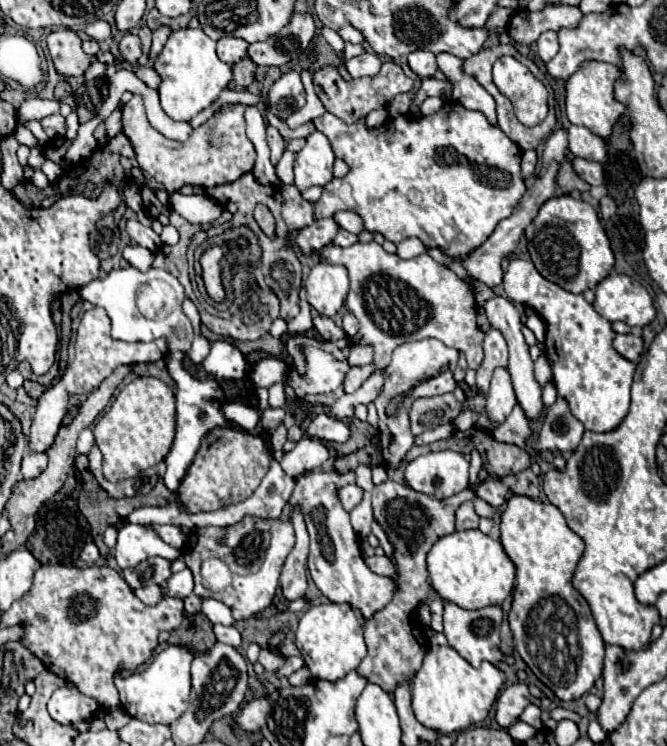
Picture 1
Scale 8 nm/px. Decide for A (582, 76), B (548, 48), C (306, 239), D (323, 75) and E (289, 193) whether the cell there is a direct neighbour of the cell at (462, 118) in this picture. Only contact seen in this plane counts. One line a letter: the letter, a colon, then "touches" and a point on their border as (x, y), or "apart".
A: apart
B: apart
C: touches (324, 218)
D: touches (342, 119)
E: touches (313, 211)

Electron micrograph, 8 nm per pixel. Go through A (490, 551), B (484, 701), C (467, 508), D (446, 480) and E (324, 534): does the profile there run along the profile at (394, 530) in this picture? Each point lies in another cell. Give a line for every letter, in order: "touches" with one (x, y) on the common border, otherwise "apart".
A: touches (426, 558)
B: touches (419, 667)
C: touches (456, 510)
D: touches (434, 495)
E: touches (388, 602)

